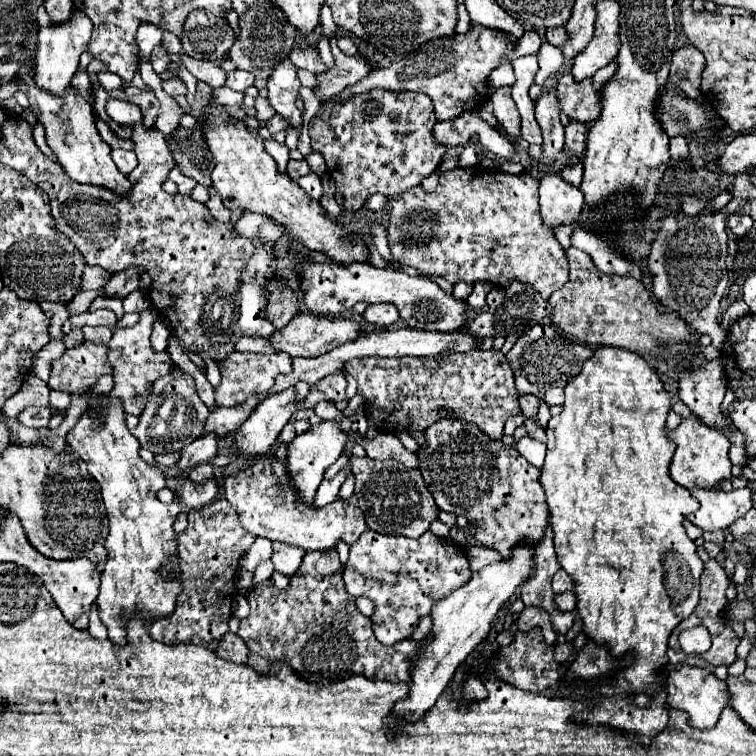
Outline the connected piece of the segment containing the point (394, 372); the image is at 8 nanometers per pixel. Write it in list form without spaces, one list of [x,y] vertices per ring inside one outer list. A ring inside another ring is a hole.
[[[470,351],[470,353],[450,353],[448,357],[360,357],[346,363],[346,373],[358,381],[358,393],[368,401],[368,421],[382,433],[390,433],[396,427],[406,427],[414,423],[414,437],[418,445],[424,445],[422,431],[438,421],[438,407],[452,409],[454,417],[478,425],[490,439],[500,439],[508,417],[520,413],[518,393],[514,389],[514,373],[506,357],[496,351]]]

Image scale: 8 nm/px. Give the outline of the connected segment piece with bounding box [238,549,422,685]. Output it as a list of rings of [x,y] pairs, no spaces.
[[[334,549],[328,551],[308,551],[302,559],[300,569],[292,575],[290,585],[286,589],[276,589],[270,581],[258,583],[246,599],[250,605],[250,615],[240,621],[238,635],[244,639],[248,647],[248,663],[258,671],[266,673],[272,661],[286,661],[300,677],[306,681],[314,681],[318,685],[326,685],[338,679],[348,679],[350,675],[364,675],[368,679],[384,679],[384,681],[410,681],[410,661],[414,661],[414,653],[418,653],[418,645],[422,641],[404,639],[398,645],[386,647],[380,645],[372,633],[370,617],[362,615],[356,607],[355,598],[349,595],[342,578],[342,563]]]

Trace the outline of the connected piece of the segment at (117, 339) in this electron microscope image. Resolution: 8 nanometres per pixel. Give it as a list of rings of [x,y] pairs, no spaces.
[[[144,309],[140,313],[140,319],[134,327],[126,329],[114,329],[114,335],[108,343],[108,361],[114,367],[114,389],[110,391],[112,397],[120,397],[124,401],[124,409],[130,411],[132,415],[140,415],[142,409],[146,407],[146,401],[150,397],[150,385],[174,369],[174,363],[168,355],[168,351],[154,351],[150,345],[150,333],[152,333],[152,323],[156,319],[156,313],[152,309]]]

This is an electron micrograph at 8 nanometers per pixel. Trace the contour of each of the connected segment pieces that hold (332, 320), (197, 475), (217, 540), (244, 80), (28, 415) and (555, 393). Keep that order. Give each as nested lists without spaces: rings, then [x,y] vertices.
[[[300,313],[290,321],[290,325],[284,325],[284,329],[274,331],[268,337],[268,343],[274,349],[282,349],[290,353],[292,357],[318,357],[322,353],[328,353],[328,349],[334,349],[350,339],[358,337],[358,323],[350,319],[338,319],[338,317],[324,317],[324,315],[310,315]]]
[[[200,463],[200,465],[196,465],[196,467],[190,469],[188,477],[190,477],[192,481],[196,481],[196,483],[202,483],[202,481],[214,477],[214,467],[212,467],[210,463]]]
[[[222,495],[216,497],[204,509],[188,511],[188,527],[182,535],[176,537],[176,561],[180,565],[180,573],[176,575],[176,579],[182,585],[176,609],[166,619],[158,617],[150,621],[150,637],[166,645],[194,643],[214,651],[222,635],[228,631],[228,619],[232,615],[230,607],[236,595],[234,577],[238,571],[240,557],[250,549],[250,541],[254,539],[256,537],[240,525],[236,509],[226,499],[222,499]]]
[[[240,69],[230,71],[228,73],[228,79],[226,79],[226,87],[234,89],[234,91],[244,91],[252,83],[254,83],[254,75],[252,73],[246,73],[246,71],[240,71]]]
[[[26,407],[18,415],[18,419],[22,423],[26,423],[28,427],[46,427],[50,417],[52,417],[52,409],[50,407]]]
[[[560,387],[550,388],[544,396],[542,400],[549,406],[555,405],[563,405],[565,397],[564,397],[564,389]]]

